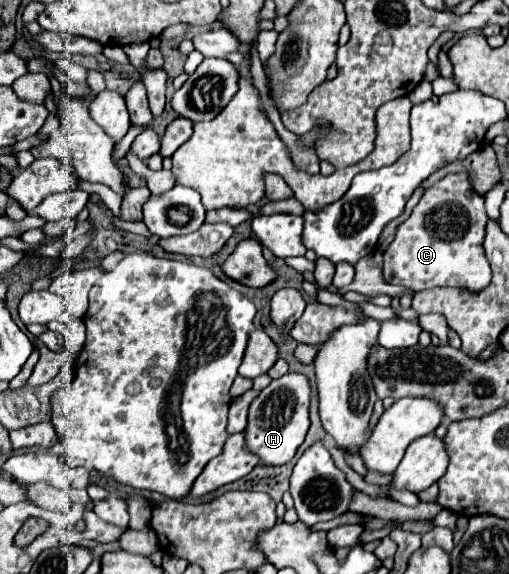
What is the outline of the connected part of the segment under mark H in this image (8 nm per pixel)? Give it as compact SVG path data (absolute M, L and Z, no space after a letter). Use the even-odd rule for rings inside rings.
M286 373L280 379L274 379L260 395L252 401L248 411L246 427L246 447L260 457L264 465L282 465L288 463L298 447L302 445L306 431L310 427L310 379L302 373Z

